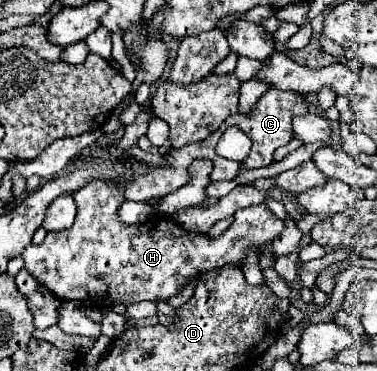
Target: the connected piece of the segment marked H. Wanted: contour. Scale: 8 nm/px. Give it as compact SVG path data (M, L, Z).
M93 181L77 195L75 223L67 231L47 233L41 245L29 245L21 253L25 269L57 299L95 301L105 309L117 301L131 305L135 301L169 299L179 293L193 277L223 267L227 263L243 265L243 249L271 243L283 229L283 221L267 205L245 207L237 211L233 225L219 237L193 235L179 227L171 217L153 217L147 223L127 225L117 219L117 209L125 201L123 187L115 183Z

